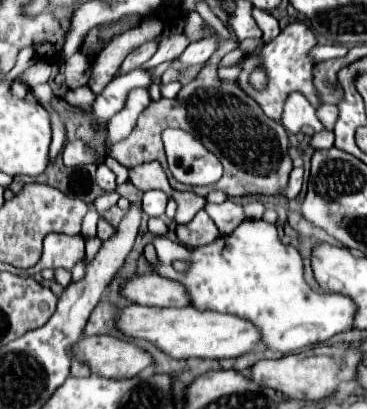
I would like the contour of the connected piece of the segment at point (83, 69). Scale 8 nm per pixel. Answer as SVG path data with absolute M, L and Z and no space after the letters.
M76 52L74 56L70 56L66 60L66 84L68 88L78 88L88 84L88 78L92 74L92 62L88 62L88 58L84 58L80 52Z

